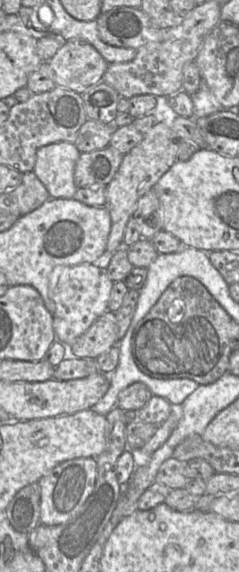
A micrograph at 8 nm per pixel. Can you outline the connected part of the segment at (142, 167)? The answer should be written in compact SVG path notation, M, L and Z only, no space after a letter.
M157 122L144 139L123 155L121 165L112 181L107 185L107 208L111 217L111 231L107 242L107 255L123 246L126 225L133 217L138 200L150 190L157 181L178 161L177 153L180 137L170 128L170 123Z

